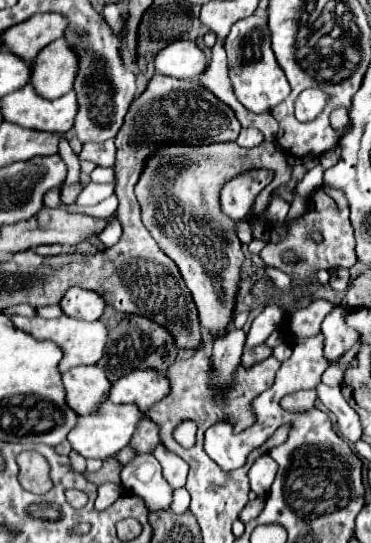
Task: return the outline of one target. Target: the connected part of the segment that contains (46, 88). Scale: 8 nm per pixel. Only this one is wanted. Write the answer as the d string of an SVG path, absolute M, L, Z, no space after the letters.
M60 38L50 42L38 52L36 60L32 62L28 82L40 96L52 100L70 92L74 78L76 78L76 56L72 56L72 50L68 48L66 40Z

